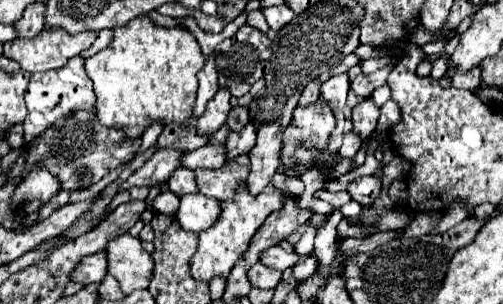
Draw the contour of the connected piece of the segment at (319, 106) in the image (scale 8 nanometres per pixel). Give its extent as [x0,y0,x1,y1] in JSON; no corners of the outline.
[282,99,334,177]

